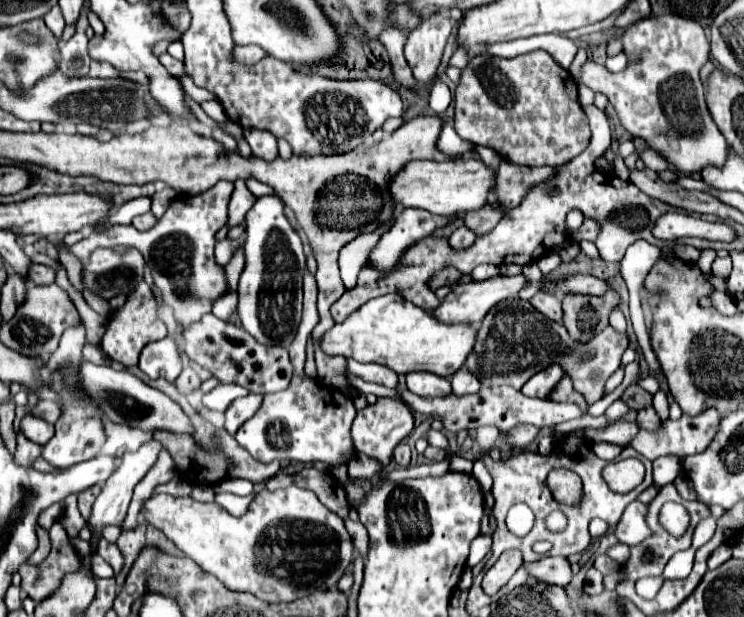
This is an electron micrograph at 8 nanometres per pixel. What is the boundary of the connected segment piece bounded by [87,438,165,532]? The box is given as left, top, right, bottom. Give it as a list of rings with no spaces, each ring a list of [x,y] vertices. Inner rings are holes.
[[[151,438],[151,440],[147,440],[139,450],[135,450],[135,452],[125,452],[125,454],[123,454],[121,464],[117,466],[117,470],[115,470],[115,472],[111,474],[111,478],[107,480],[105,488],[101,490],[99,498],[97,498],[95,504],[93,504],[93,514],[91,514],[91,518],[87,520],[91,526],[95,526],[97,532],[101,532],[101,528],[103,528],[105,524],[115,524],[115,526],[121,526],[121,524],[123,524],[125,512],[127,512],[129,502],[131,502],[131,496],[133,496],[133,488],[135,488],[135,486],[141,482],[141,478],[153,468],[153,464],[157,462],[159,452],[161,452],[163,448],[165,448],[165,446],[163,446],[159,440]]]

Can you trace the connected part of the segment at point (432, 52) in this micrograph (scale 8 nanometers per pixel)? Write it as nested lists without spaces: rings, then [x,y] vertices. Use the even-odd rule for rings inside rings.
[[[437,12],[431,14],[421,26],[417,26],[405,42],[405,58],[417,84],[421,86],[423,96],[429,94],[429,86],[437,76],[451,28],[453,20],[447,14]]]

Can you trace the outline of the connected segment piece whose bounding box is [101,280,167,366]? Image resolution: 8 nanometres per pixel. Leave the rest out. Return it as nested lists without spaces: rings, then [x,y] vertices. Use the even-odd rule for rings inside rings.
[[[141,280],[137,284],[137,288],[127,296],[125,306],[121,306],[119,310],[115,310],[109,316],[107,332],[101,338],[101,350],[107,354],[107,358],[111,358],[115,362],[121,362],[125,366],[137,366],[143,346],[167,336],[167,328],[165,328],[163,320],[159,318],[157,308],[159,306],[157,306],[157,300],[155,300],[151,288],[147,286],[145,280]]]

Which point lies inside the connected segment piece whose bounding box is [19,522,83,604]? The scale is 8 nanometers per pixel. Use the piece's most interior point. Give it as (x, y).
(39, 581)

